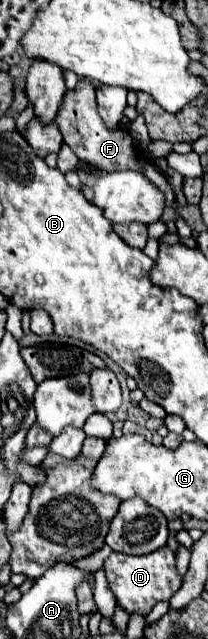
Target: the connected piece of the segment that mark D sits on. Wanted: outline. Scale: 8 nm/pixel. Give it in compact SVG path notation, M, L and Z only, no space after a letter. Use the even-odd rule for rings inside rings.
M169 547L157 549L155 553L149 553L143 557L111 553L105 565L105 573L107 573L107 581L109 581L111 591L115 593L117 603L125 607L129 613L139 611L147 615L157 601L169 601L171 595L181 585L181 577L175 569L175 553Z

